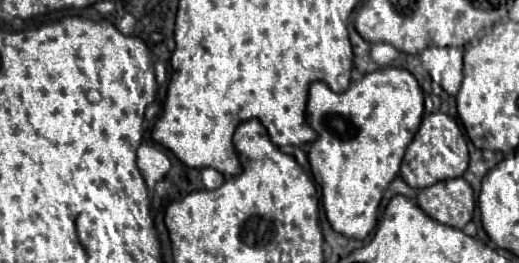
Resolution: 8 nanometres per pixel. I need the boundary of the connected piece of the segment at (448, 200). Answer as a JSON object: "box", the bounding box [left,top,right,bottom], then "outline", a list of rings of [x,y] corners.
{"box":[418,178,474,228],"outline":[[[452,178],[418,192],[418,206],[440,224],[464,228],[472,220],[474,192],[464,178]]]}

